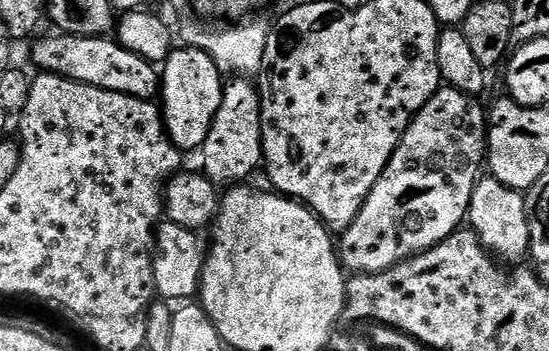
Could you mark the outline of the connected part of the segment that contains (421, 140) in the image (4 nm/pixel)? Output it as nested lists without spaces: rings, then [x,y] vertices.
[[[445,85],[410,121],[405,136],[383,169],[379,181],[375,181],[375,189],[371,189],[363,209],[359,209],[349,228],[340,232],[339,258],[346,272],[378,275],[380,271],[389,271],[396,263],[431,249],[466,222],[473,190],[487,159],[487,111],[477,102],[474,96]]]

